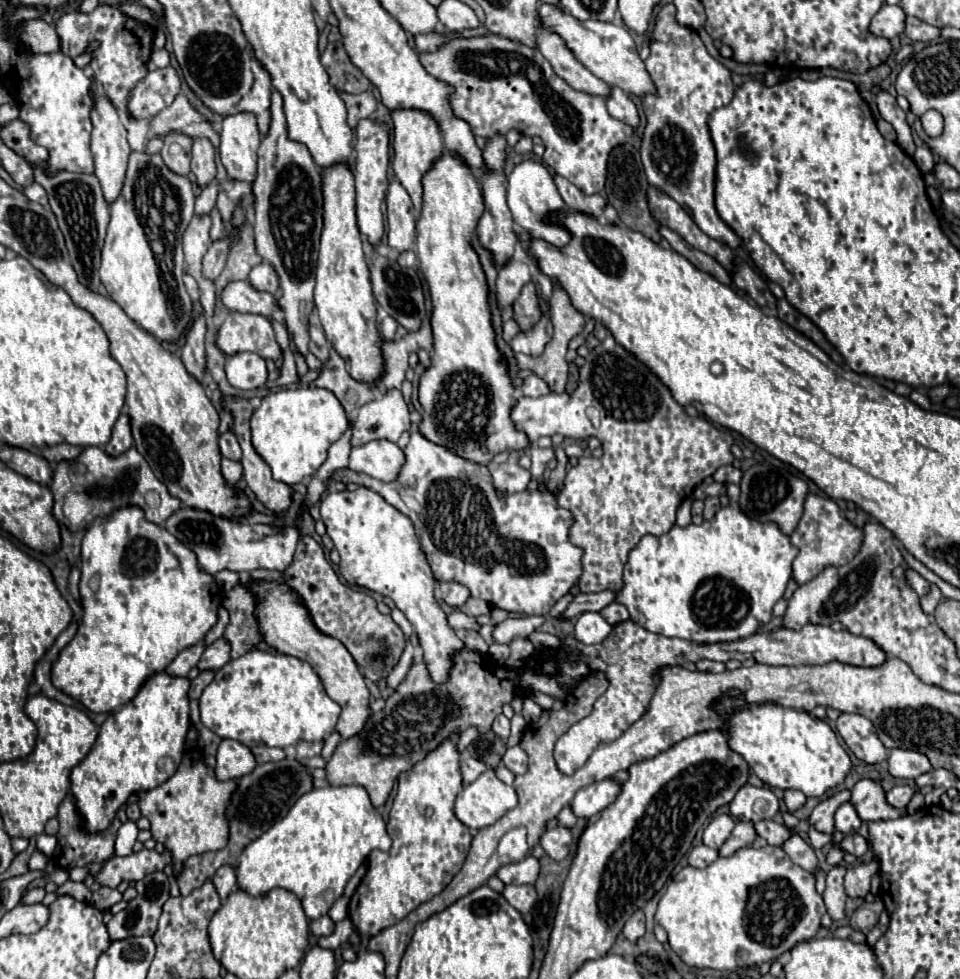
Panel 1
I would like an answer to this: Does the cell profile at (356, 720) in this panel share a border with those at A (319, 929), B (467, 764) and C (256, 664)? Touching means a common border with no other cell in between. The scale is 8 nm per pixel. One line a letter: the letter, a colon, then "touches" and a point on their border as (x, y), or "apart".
A: apart
B: apart
C: touches (319, 678)

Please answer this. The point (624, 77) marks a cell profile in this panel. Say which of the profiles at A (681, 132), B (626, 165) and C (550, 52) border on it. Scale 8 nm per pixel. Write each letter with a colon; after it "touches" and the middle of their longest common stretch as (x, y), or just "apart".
A: touches (651, 80)
B: apart
C: touches (574, 56)

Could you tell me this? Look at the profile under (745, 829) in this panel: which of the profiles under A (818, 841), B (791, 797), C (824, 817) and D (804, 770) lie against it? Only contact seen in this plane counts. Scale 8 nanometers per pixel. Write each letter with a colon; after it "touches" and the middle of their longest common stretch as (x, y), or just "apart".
A: apart
B: apart
C: apart
D: apart

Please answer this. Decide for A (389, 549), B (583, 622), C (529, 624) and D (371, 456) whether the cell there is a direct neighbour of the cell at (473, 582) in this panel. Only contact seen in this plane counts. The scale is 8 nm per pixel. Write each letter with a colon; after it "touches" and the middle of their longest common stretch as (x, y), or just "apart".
A: touches (411, 524)
B: apart
C: touches (537, 615)
D: touches (379, 478)

